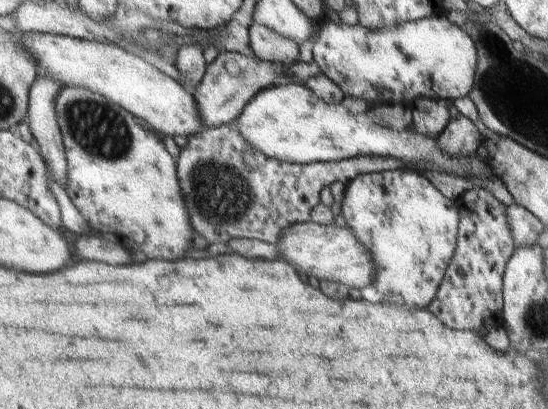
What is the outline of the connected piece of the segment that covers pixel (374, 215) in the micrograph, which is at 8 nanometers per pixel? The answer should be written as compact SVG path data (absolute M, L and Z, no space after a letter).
M394 169L366 173L349 182L340 214L380 266L374 286L382 294L382 302L402 306L404 300L408 310L426 308L439 291L459 242L458 200L446 198L426 176L414 170Z

